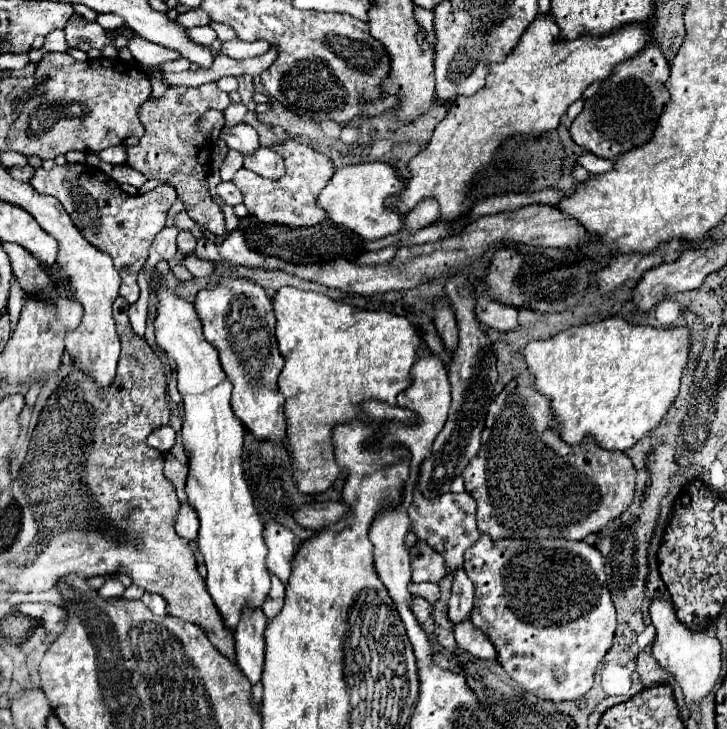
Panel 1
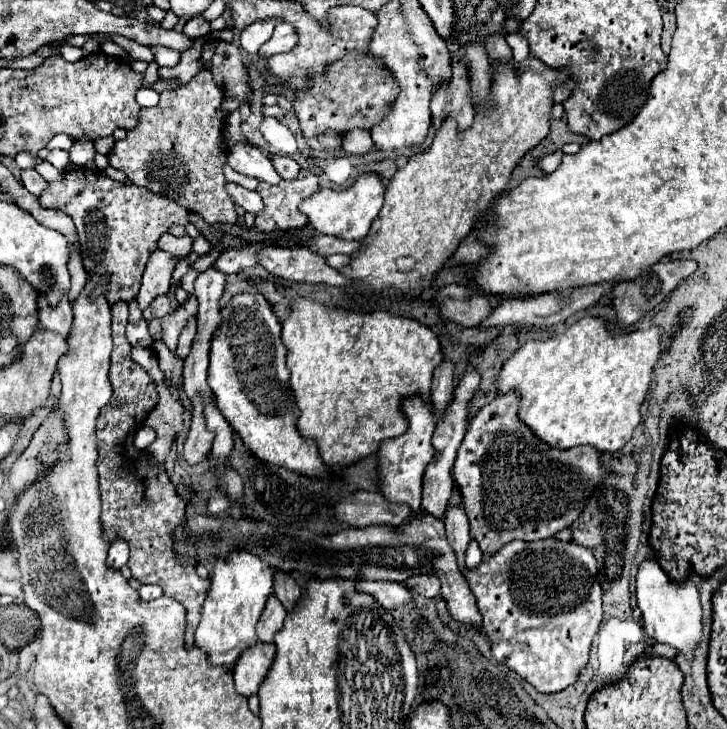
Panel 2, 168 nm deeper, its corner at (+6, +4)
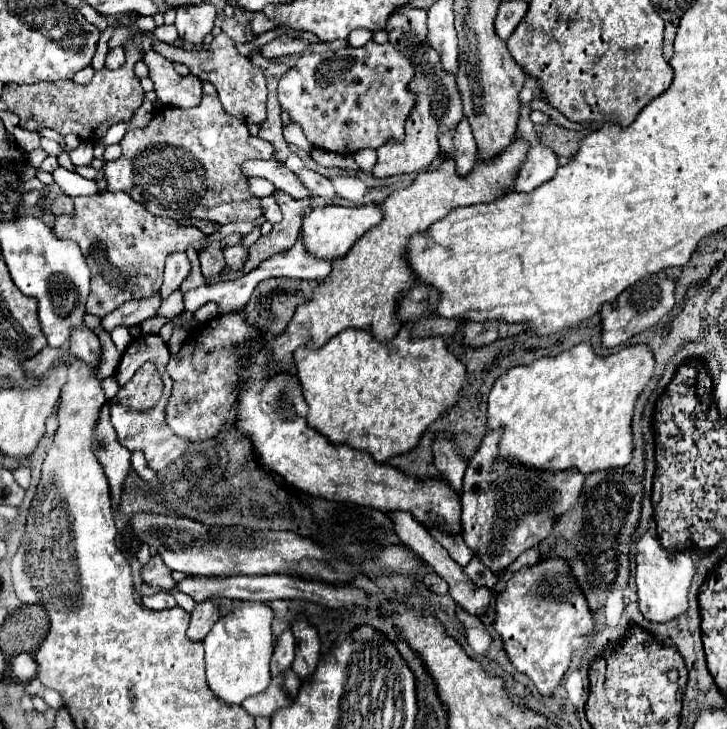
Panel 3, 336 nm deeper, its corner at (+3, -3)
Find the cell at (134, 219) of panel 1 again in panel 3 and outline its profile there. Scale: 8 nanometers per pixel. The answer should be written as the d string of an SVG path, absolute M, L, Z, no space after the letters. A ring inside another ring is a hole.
M103 191L91 197L75 197L73 203L75 203L75 213L69 215L67 225L55 225L53 231L61 239L75 241L81 247L87 267L91 271L91 293L87 297L85 311L97 317L105 317L113 313L115 309L119 309L123 303L131 299L141 299L141 297L149 297L157 293L163 283L165 257L175 251L185 251L187 247L197 249L199 243L205 239L205 233L201 233L197 227L181 225L179 221L169 219L169 217L155 217L145 207L135 203L127 193L121 193L121 191L117 193Z

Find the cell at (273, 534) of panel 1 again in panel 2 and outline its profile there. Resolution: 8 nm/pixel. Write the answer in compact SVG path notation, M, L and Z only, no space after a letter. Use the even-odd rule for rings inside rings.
M278 572L274 576L274 594L288 612L292 612L300 600L298 584L290 576L286 576L284 572Z

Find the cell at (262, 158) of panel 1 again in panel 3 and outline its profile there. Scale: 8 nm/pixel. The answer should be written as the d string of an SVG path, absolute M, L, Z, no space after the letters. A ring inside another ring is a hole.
M301 169L297 173L297 177L301 179L301 183L313 193L313 195L321 195L325 199L333 199L335 197L335 189L333 185L329 183L327 177L315 173L315 171L309 171L309 169Z

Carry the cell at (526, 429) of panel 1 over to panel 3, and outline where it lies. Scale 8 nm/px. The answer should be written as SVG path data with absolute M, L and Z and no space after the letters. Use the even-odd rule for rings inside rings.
M499 427L481 439L475 455L467 463L461 499L463 539L493 573L509 567L523 551L539 545L551 533L557 519L577 505L587 477L573 469L553 473L499 459L497 447L501 437L503 429Z

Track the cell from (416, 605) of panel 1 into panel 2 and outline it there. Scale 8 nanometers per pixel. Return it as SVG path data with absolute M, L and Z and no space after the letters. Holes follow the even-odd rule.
M358 580L356 584L356 592L364 592L368 596L372 596L380 606L384 608L396 608L402 604L408 604L412 600L408 588L404 584L398 582L364 582Z

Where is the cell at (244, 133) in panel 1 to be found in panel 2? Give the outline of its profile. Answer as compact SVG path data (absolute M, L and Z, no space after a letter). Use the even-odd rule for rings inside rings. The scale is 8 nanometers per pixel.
M236 144L228 150L228 164L246 176L254 176L260 182L278 184L282 182L282 176L274 170L270 158L266 158L258 148L248 144Z

